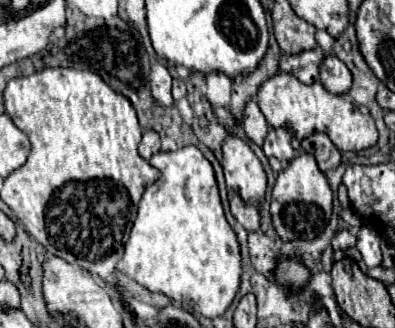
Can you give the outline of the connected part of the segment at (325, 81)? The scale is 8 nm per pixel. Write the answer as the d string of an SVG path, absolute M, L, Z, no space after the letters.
M326 56L320 66L320 82L332 94L346 94L352 86L352 74L344 62L336 56Z

